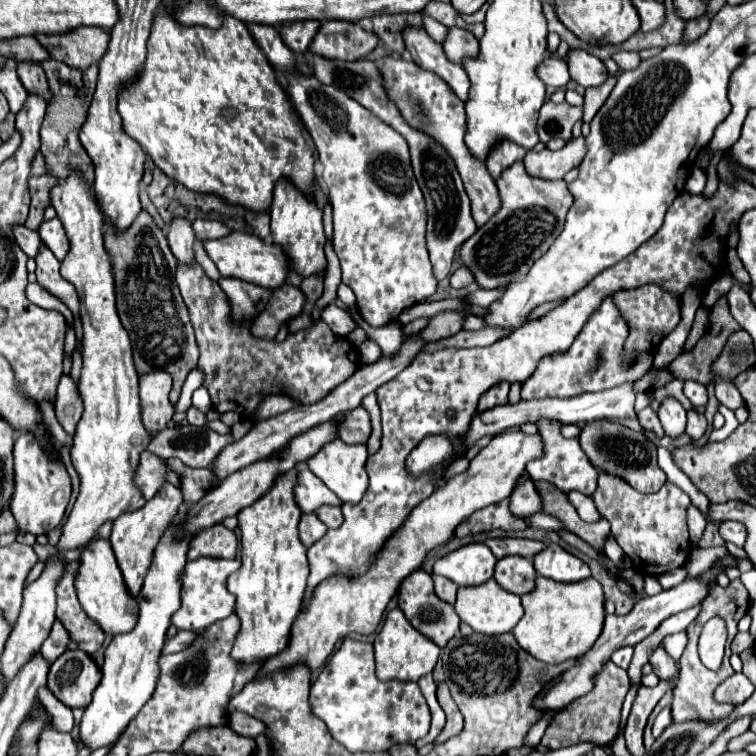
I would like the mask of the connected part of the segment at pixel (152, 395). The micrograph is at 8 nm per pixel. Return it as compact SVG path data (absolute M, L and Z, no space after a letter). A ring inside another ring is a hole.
M156 370L140 376L142 420L148 434L152 436L164 430L176 412L168 400L170 388L172 388L172 378L168 376L168 372Z

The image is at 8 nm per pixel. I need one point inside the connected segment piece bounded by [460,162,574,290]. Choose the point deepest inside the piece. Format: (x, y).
(533, 211)

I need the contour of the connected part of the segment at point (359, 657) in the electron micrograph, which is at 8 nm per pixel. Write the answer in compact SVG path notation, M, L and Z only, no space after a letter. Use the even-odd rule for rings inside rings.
M344 638L340 648L330 656L328 664L312 684L310 702L314 714L326 722L332 738L350 752L382 752L394 744L414 744L430 730L430 710L418 684L400 684L398 680L388 680L388 684L384 684L378 680L374 674L372 644L354 638Z

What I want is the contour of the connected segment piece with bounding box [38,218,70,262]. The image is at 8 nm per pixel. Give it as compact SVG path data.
M58 218L46 220L46 222L42 222L38 234L40 234L42 242L44 242L44 244L56 254L56 258L62 262L64 256L68 254L68 248L70 248L68 236L66 236L66 232L64 232L62 222L60 222Z

